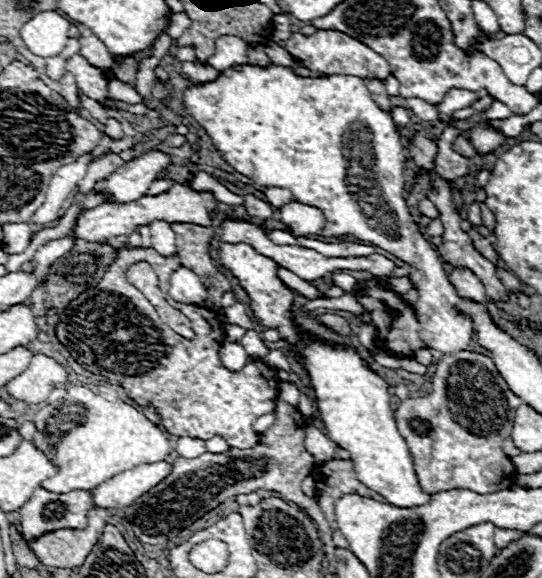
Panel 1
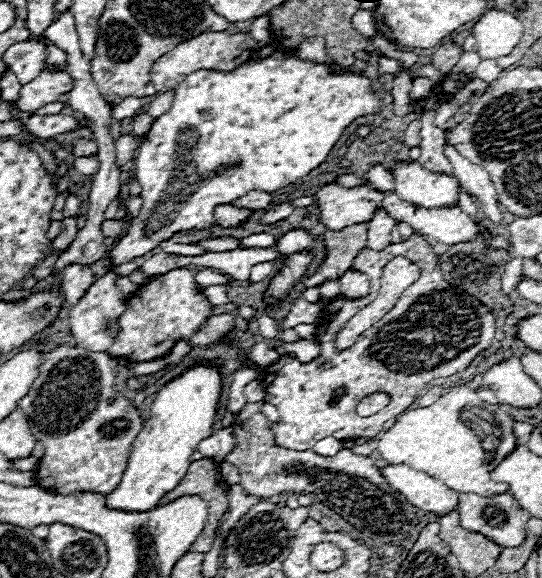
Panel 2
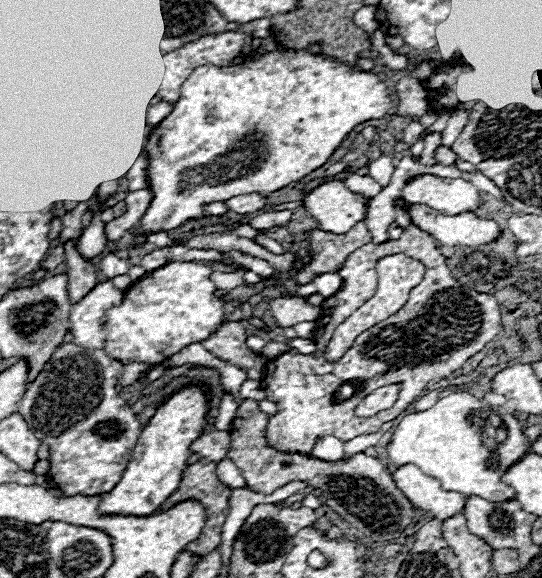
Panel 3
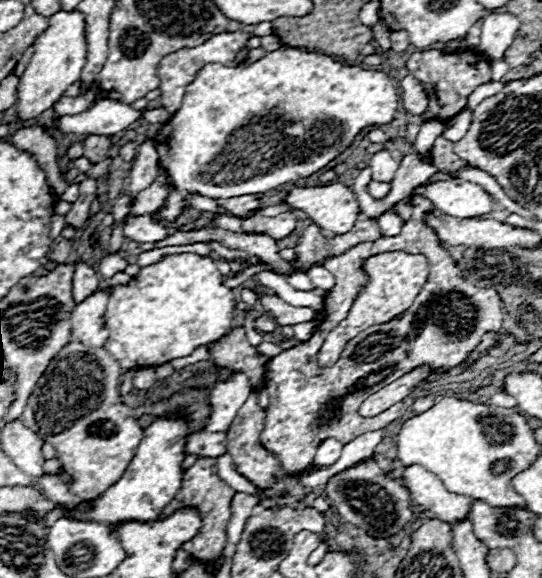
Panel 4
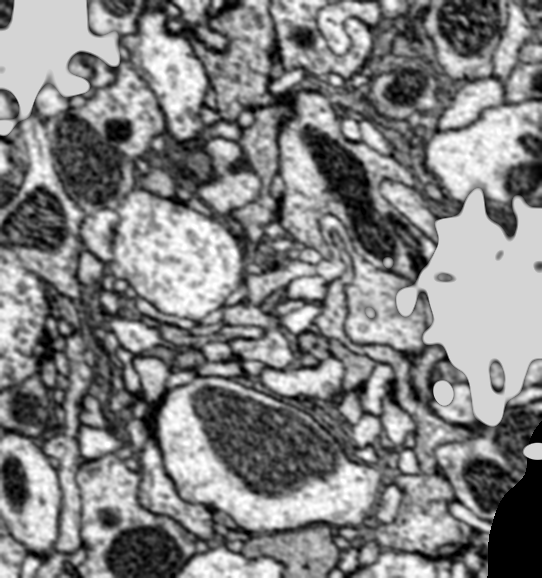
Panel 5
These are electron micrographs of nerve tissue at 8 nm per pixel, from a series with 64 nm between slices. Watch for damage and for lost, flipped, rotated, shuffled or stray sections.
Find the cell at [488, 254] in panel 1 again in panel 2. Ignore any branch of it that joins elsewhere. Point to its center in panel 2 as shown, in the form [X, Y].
[69, 225]

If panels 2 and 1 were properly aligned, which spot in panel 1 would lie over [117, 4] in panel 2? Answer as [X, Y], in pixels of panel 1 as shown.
[424, 4]

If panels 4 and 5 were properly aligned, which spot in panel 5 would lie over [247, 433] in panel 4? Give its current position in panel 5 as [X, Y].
[267, 143]

